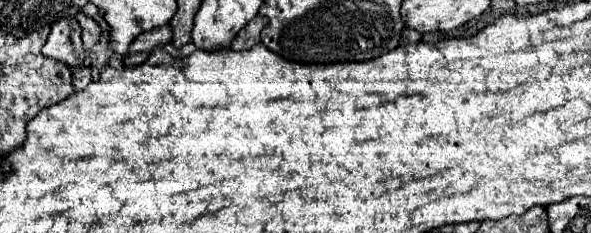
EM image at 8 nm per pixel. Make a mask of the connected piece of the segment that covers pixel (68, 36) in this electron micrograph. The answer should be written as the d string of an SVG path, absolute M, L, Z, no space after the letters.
M63 18L51 26L51 34L41 50L43 56L63 62L69 68L85 62L85 50L81 42L81 26L73 18Z

